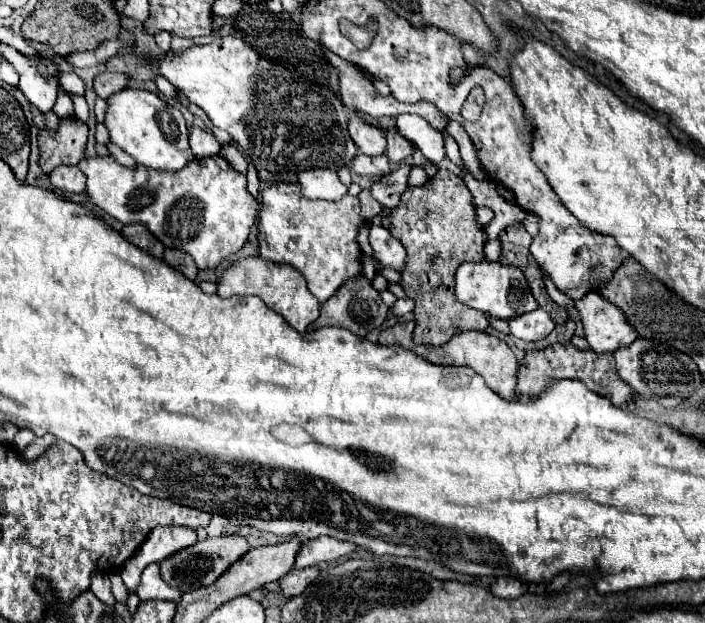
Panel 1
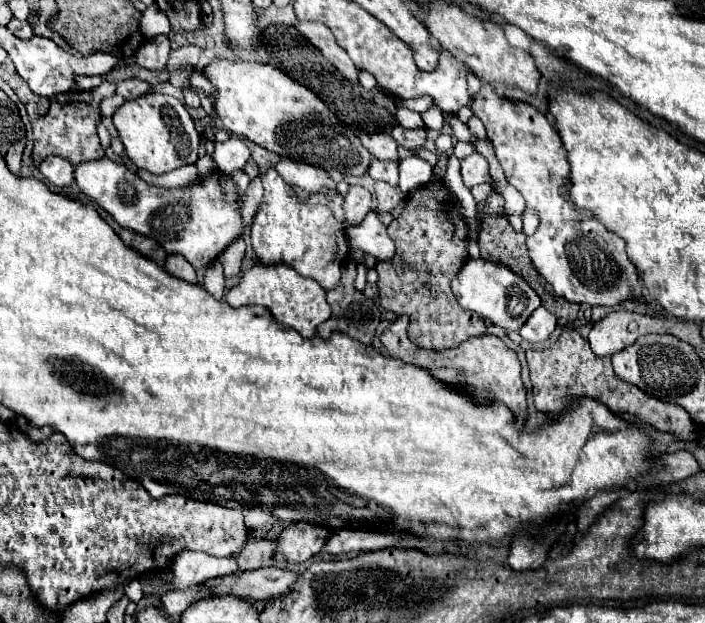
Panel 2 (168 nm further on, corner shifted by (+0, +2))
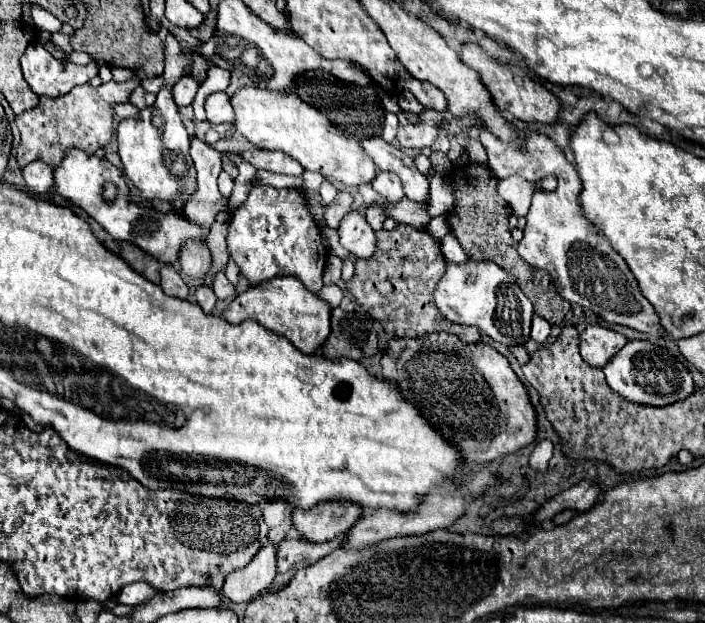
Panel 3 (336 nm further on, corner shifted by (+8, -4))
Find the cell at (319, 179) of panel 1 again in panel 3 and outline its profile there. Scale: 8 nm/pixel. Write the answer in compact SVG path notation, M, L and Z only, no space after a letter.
M254 149L244 153L244 159L248 159L256 169L266 169L266 171L274 171L274 173L284 173L284 175L302 175L304 169L298 161L290 159L290 155L282 153L282 151L262 151L262 149Z

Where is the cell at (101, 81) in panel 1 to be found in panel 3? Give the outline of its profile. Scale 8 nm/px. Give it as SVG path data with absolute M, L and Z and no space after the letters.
M136 87L132 93L130 93L130 103L138 109L144 109L144 107L150 107L154 103L154 95L150 93L144 93L144 87Z

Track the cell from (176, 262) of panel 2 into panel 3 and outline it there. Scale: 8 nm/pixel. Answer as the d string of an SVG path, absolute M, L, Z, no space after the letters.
M164 265L162 271L160 271L160 287L168 293L168 295L174 295L174 297L180 297L180 299L186 299L188 297L188 287L184 283L184 279L180 277L180 273L172 267L172 265Z

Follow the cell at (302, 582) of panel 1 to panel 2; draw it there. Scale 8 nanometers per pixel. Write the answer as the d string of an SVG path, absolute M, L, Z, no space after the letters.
M264 567L256 571L238 571L226 577L212 577L202 585L210 587L212 595L236 595L242 599L266 601L286 593L296 579L298 575L284 567Z

